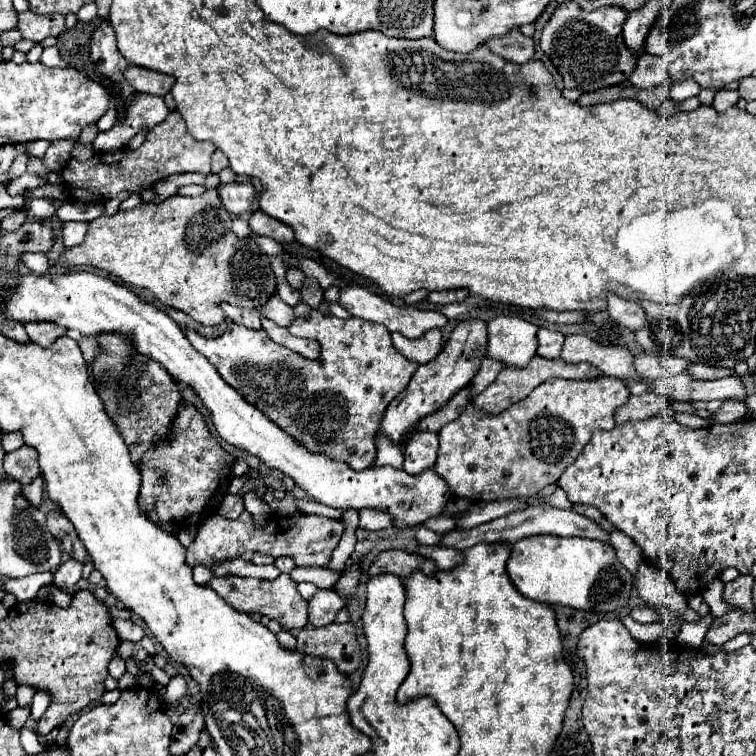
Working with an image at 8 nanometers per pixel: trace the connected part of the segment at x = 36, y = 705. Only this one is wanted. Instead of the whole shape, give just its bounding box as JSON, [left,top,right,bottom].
[30,691,50,721]

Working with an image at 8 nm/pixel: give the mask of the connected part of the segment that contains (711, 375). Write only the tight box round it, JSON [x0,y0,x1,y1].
[688,365,734,379]

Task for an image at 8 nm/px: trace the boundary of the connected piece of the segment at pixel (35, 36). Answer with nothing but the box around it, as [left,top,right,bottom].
[18,11,64,43]

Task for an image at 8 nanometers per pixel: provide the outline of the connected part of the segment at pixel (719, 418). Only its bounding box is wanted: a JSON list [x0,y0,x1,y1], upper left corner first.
[712,401,746,423]

